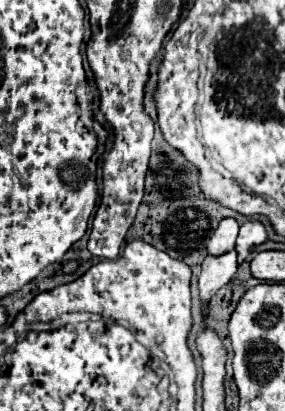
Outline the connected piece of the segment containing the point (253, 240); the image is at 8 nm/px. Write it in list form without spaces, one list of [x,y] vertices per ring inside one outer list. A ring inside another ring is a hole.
[[[248,220],[240,226],[240,234],[236,238],[236,252],[238,252],[238,264],[246,260],[246,256],[260,244],[266,242],[266,228],[258,220]]]

